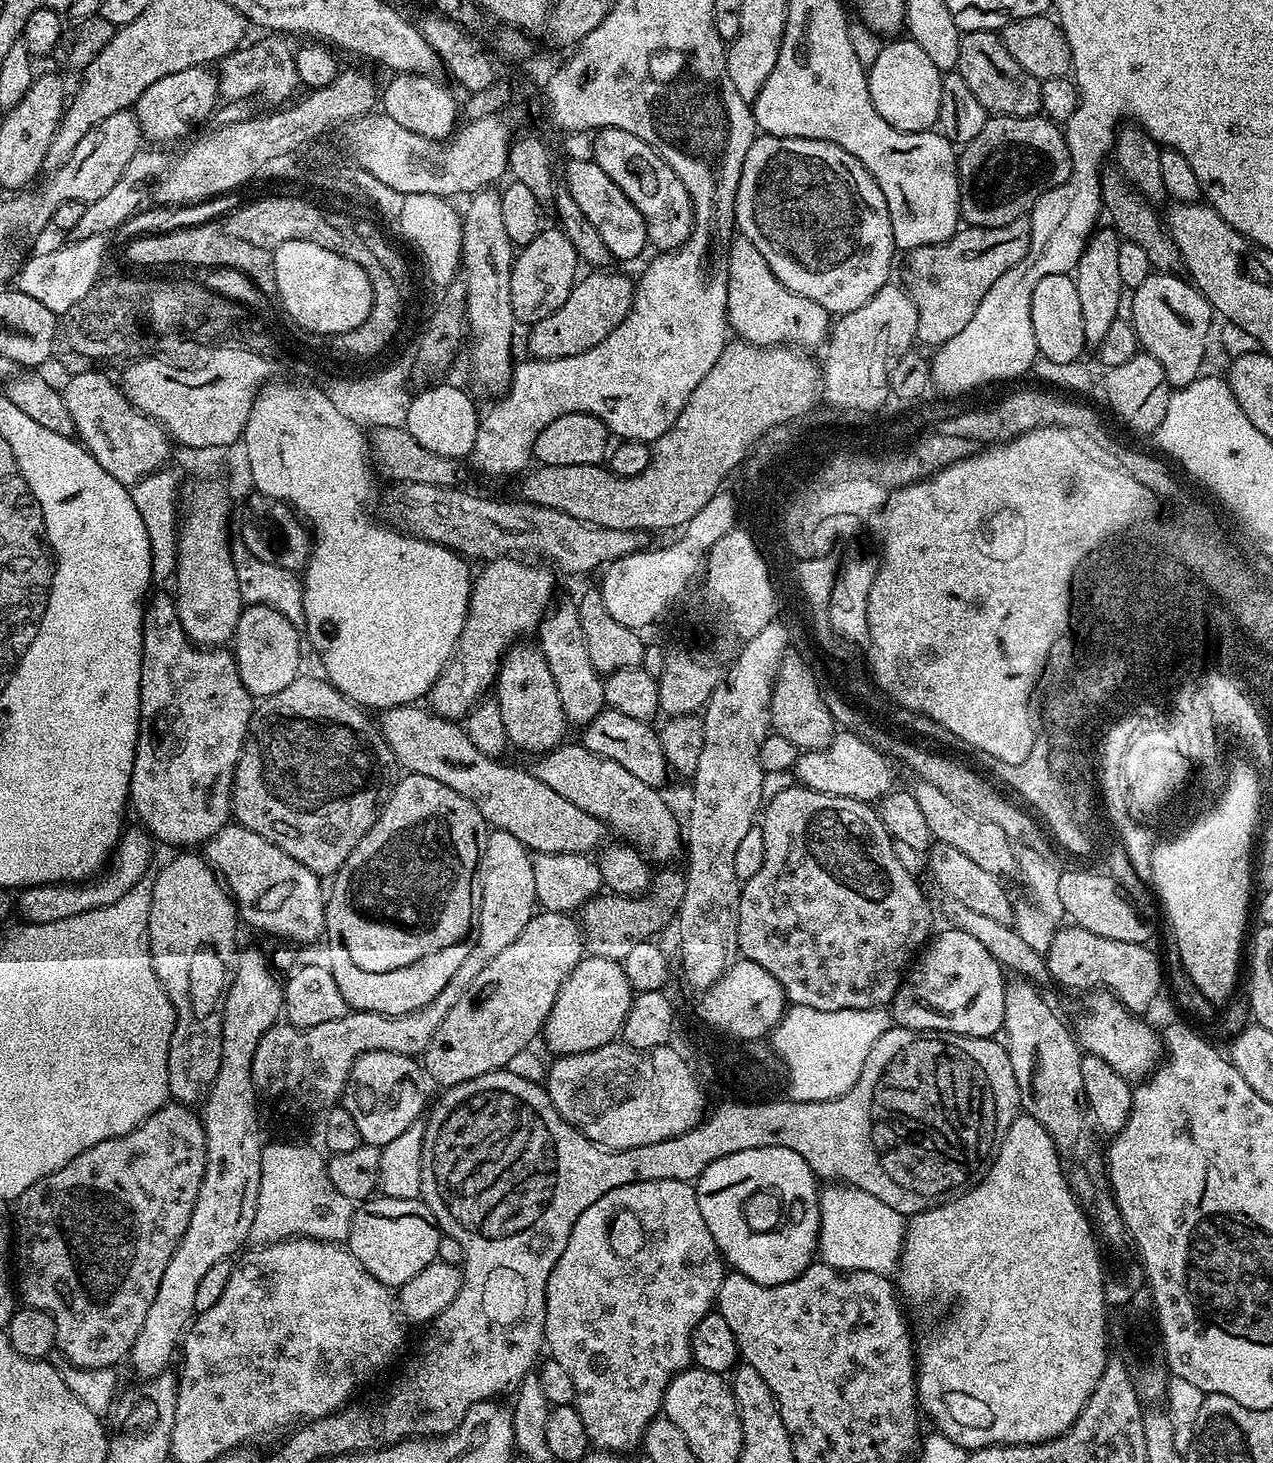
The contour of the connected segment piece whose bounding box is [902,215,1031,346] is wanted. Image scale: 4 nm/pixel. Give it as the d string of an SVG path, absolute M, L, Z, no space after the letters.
M1027 215L1018 217L1014 222L1006 222L1006 226L997 228L974 228L964 226L941 244L931 244L921 248L913 248L907 253L908 261L904 264L904 280L902 287L910 294L914 306L918 310L918 330L916 340L919 343L941 346L948 339L961 333L962 328L974 316L978 304L985 298L986 292L998 278L1005 274L1016 262L1020 262L1030 244L1030 222Z

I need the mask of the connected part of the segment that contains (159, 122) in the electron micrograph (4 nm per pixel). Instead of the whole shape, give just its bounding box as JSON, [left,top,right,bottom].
[134,67,220,144]

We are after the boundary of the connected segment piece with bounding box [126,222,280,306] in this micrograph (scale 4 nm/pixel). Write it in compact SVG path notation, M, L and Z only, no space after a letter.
M211 222L194 225L189 228L178 228L172 232L154 233L152 235L139 236L136 239L127 241L128 256L136 264L145 264L151 266L156 263L178 263L183 266L189 266L192 270L201 268L232 268L240 271L246 276L265 295L269 305L276 306L280 303L278 294L278 274L274 274L274 262L272 261L272 252L262 246L256 246L254 242L246 242L237 236L231 236L227 227L219 223Z

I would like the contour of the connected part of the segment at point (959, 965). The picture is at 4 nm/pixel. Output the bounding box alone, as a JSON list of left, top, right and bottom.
[890,926,1005,1037]

